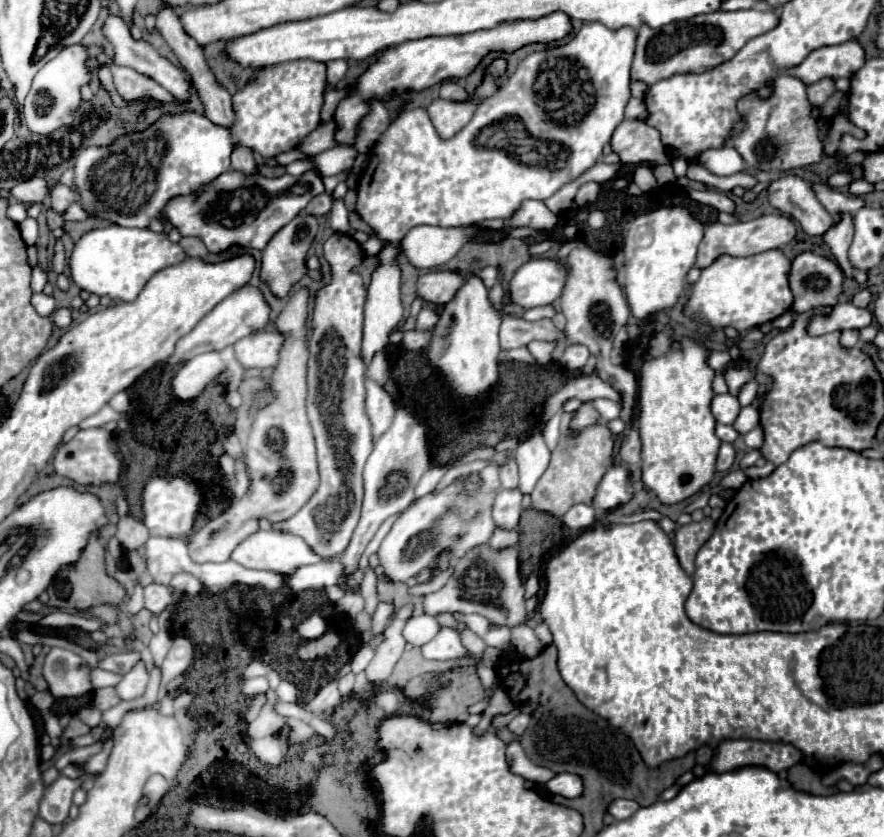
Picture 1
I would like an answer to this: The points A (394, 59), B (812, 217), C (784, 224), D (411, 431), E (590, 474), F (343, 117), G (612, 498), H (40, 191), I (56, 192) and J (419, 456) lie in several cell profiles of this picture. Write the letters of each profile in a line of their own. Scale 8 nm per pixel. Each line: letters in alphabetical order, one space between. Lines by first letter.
A F
B
C
D J
E
G
H
I

